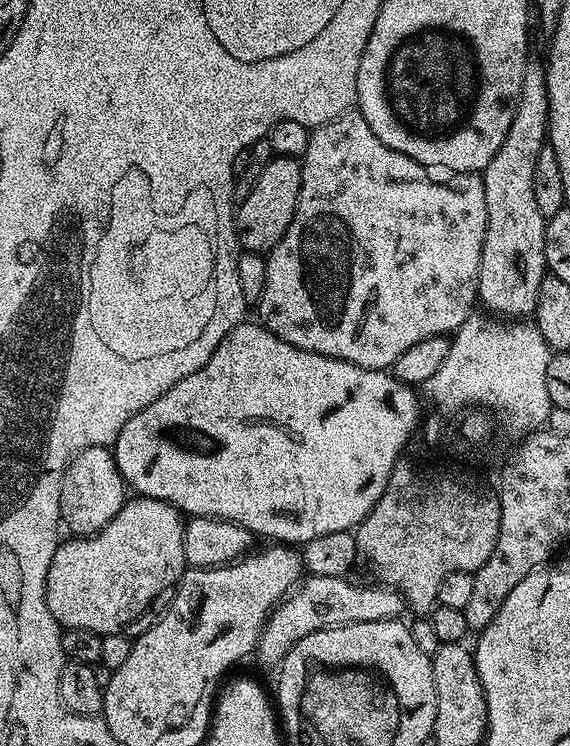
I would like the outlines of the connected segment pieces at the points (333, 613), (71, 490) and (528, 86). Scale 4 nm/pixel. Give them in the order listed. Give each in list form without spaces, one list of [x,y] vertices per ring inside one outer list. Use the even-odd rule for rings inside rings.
[[[305,575],[299,585],[292,589],[279,604],[273,608],[260,631],[260,640],[254,652],[266,663],[275,665],[283,660],[284,655],[306,634],[314,634],[323,628],[333,628],[339,624],[354,622],[378,622],[379,620],[395,620],[406,612],[404,599],[395,588],[387,587],[379,582],[368,584],[351,584],[351,579],[339,576]]]
[[[107,447],[87,448],[68,463],[60,484],[60,519],[73,537],[92,536],[100,532],[122,510],[126,485],[116,465],[116,457]],[[125,492],[125,493],[124,493]]]
[[[529,62],[524,71],[522,78],[522,90],[520,96],[516,100],[516,109],[512,115],[510,122],[510,130],[506,134],[506,142],[502,142],[502,146],[498,146],[498,154],[494,154],[494,158],[490,158],[490,162],[482,173],[484,189],[486,190],[486,222],[488,229],[484,235],[484,245],[482,246],[482,258],[480,259],[480,269],[478,270],[478,282],[476,283],[476,295],[481,305],[485,304],[487,311],[496,318],[528,318],[536,311],[536,303],[538,302],[538,286],[542,286],[542,278],[546,274],[546,265],[544,263],[544,225],[546,223],[545,213],[540,213],[540,204],[536,201],[536,163],[540,160],[540,151],[545,151],[546,137],[548,135],[548,77],[546,68],[543,63]]]

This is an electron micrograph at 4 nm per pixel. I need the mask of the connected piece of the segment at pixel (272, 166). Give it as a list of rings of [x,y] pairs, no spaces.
[[[273,155],[266,170],[262,170],[262,174],[258,174],[258,182],[254,182],[250,194],[242,197],[234,212],[236,239],[243,251],[261,254],[272,251],[272,247],[280,241],[282,234],[286,234],[286,230],[294,218],[298,190],[301,186],[300,160],[294,156]]]

